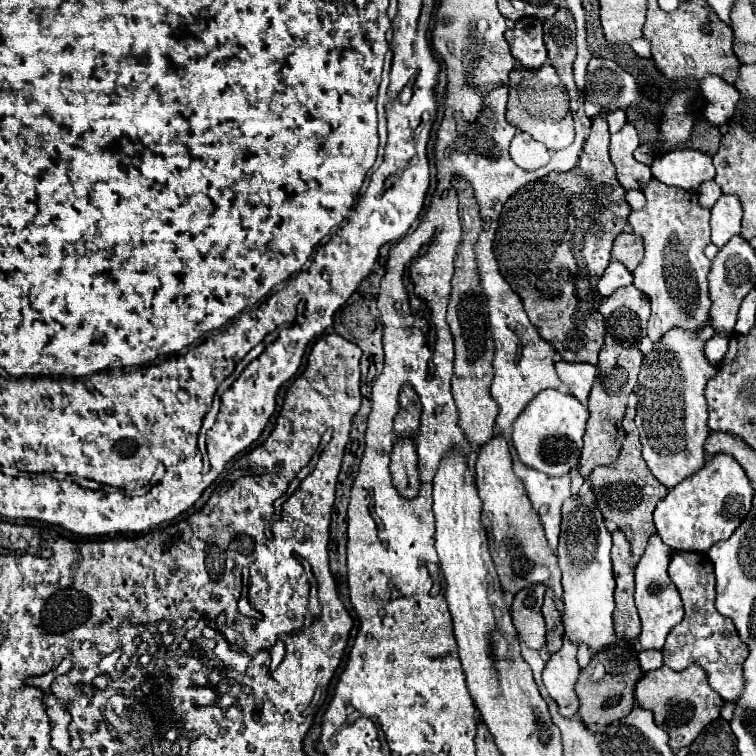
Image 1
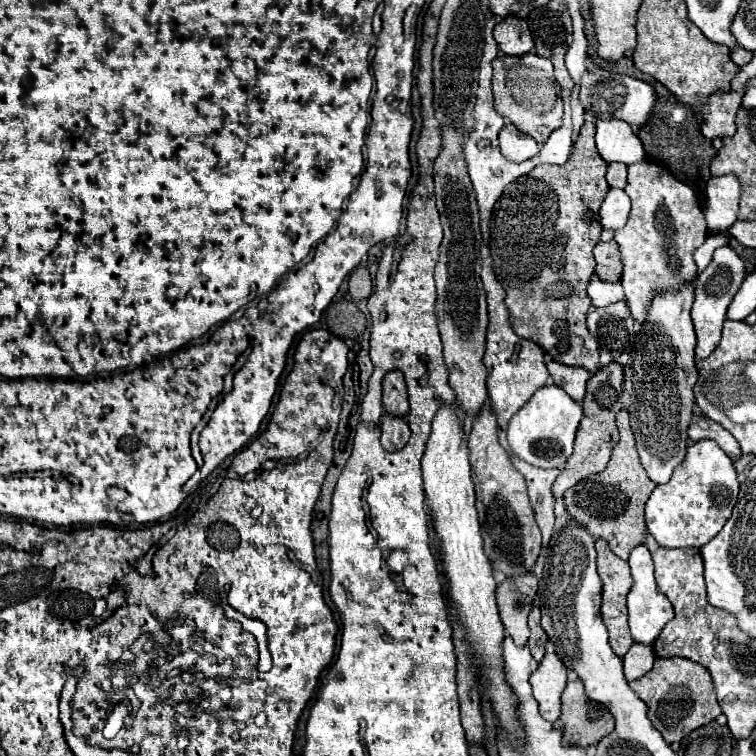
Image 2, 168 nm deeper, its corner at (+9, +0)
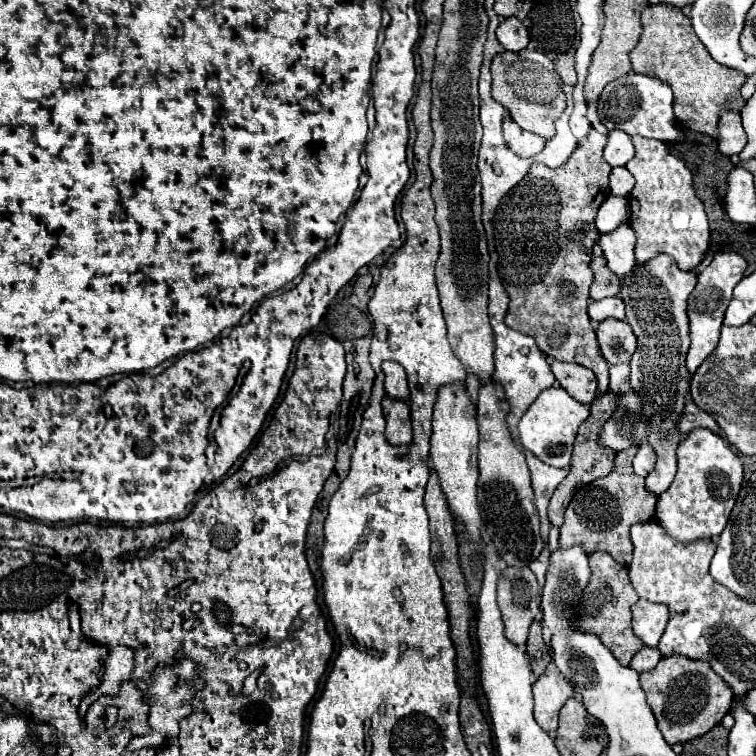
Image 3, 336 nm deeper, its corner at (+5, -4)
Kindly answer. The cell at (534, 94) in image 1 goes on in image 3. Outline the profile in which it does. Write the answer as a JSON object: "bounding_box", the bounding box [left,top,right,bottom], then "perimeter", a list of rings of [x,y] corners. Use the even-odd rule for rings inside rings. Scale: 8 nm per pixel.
{"bounding_box":[491,50,565,140],"perimeter":[[[539,50],[501,52],[491,62],[493,74],[493,98],[503,104],[509,116],[527,132],[533,132],[545,140],[555,136],[555,120],[565,110],[563,82],[555,72],[553,62]]]}

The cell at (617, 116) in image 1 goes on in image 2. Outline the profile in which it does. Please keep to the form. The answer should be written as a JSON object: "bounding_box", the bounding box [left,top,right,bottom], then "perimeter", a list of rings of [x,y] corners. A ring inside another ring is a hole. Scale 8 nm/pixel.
{"bounding_box":[595,120,645,164],"perimeter":[[[599,120],[595,142],[599,156],[609,164],[611,162],[633,164],[643,160],[645,156],[641,140],[633,134],[631,126],[623,120]]]}

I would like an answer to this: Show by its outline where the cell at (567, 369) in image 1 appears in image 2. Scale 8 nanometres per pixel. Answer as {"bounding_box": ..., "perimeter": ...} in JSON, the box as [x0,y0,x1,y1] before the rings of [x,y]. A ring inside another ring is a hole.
{"bounding_box":[547,360,591,402],"perimeter":[[[555,360],[547,362],[547,370],[553,376],[555,384],[563,388],[575,402],[581,402],[585,396],[585,382],[591,378],[589,370],[577,368],[577,366],[563,366]]]}

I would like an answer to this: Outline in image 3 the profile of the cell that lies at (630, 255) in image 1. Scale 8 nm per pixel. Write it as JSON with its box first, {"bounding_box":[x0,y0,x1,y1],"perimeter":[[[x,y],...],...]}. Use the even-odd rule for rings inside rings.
{"bounding_box":[591,258,621,300],"perimeter":[[[593,258],[591,260],[591,268],[593,268],[593,284],[591,284],[591,300],[601,300],[607,296],[617,296],[621,290],[621,280],[611,274],[611,270],[607,268],[607,260],[601,258]]]}

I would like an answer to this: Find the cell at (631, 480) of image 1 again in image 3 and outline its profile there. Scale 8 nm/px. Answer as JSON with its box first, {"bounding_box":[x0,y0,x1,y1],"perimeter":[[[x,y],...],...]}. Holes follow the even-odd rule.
{"bounding_box":[561,444,657,566],"perimeter":[[[633,444],[627,450],[619,452],[615,458],[615,466],[609,476],[595,480],[591,486],[583,486],[571,498],[565,510],[565,522],[561,526],[561,548],[569,548],[571,544],[583,544],[583,548],[591,554],[597,550],[609,552],[619,564],[629,566],[633,560],[633,546],[629,538],[629,528],[639,522],[653,520],[657,496],[647,492],[645,478],[633,472],[631,460],[637,454],[639,446]]]}

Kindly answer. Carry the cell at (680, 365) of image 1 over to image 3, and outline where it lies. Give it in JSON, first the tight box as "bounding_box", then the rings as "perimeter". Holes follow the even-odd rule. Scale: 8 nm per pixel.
{"bounding_box":[623,256,697,494],"perimeter":[[[667,256],[653,258],[643,266],[635,266],[623,286],[623,302],[627,306],[627,322],[637,336],[637,350],[631,358],[631,388],[639,394],[643,404],[643,416],[647,416],[647,442],[657,454],[655,468],[647,474],[647,490],[653,494],[665,492],[677,472],[677,446],[681,444],[681,432],[677,428],[685,398],[689,394],[691,374],[685,366],[689,338],[687,298],[697,284],[697,272],[683,272]]]}

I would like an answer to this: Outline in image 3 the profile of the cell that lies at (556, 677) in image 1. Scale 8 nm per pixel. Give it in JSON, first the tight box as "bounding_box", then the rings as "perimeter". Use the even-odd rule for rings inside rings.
{"bounding_box":[533,662,573,734],"perimeter":[[[551,662],[545,668],[545,672],[537,678],[537,682],[533,684],[533,696],[535,696],[537,724],[545,732],[555,734],[559,710],[563,708],[567,698],[573,696],[573,686],[563,678],[563,674]]]}

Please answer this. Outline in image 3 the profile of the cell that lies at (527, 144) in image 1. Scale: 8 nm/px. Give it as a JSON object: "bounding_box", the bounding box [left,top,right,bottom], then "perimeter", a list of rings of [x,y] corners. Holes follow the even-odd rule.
{"bounding_box":[503,118,545,158],"perimeter":[[[511,118],[503,120],[503,134],[505,134],[505,142],[507,142],[509,150],[513,150],[521,158],[531,158],[531,156],[539,154],[545,148],[543,138],[539,138],[531,132],[525,132]]]}

